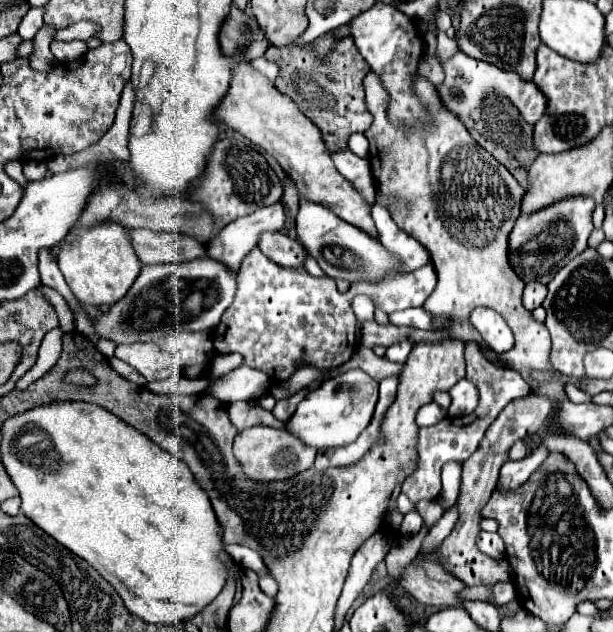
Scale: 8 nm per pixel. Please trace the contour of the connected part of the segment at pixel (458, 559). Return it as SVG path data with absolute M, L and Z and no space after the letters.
M530 393L523 399L511 401L495 419L495 423L489 425L489 431L485 431L485 439L479 443L479 449L463 463L463 479L461 479L461 493L457 499L457 509L459 509L459 521L457 527L451 531L451 535L443 541L441 545L441 559L439 563L457 579L461 579L467 585L493 585L499 581L511 581L511 565L509 561L497 561L489 559L483 555L475 541L477 535L483 531L479 527L481 523L481 509L489 501L489 495L497 487L499 479L499 469L507 461L507 451L509 447L519 441L527 439L531 433L537 433L537 429L545 423L545 417L553 409L552 401L540 395Z

